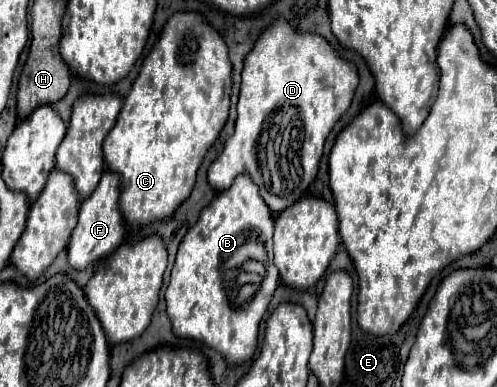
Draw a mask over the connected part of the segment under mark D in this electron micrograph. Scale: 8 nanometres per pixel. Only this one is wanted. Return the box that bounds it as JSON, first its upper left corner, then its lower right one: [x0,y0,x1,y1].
[207,18,359,212]

